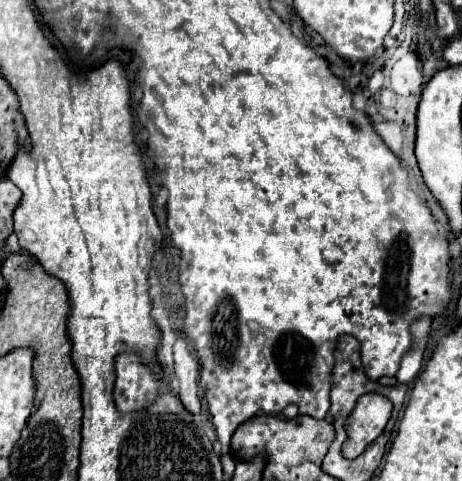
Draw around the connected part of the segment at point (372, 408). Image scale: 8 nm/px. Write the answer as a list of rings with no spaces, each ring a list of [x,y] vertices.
[[[365,393],[359,397],[355,409],[345,421],[347,441],[343,443],[343,457],[355,459],[363,453],[363,449],[383,433],[392,409],[391,401],[379,393]]]

